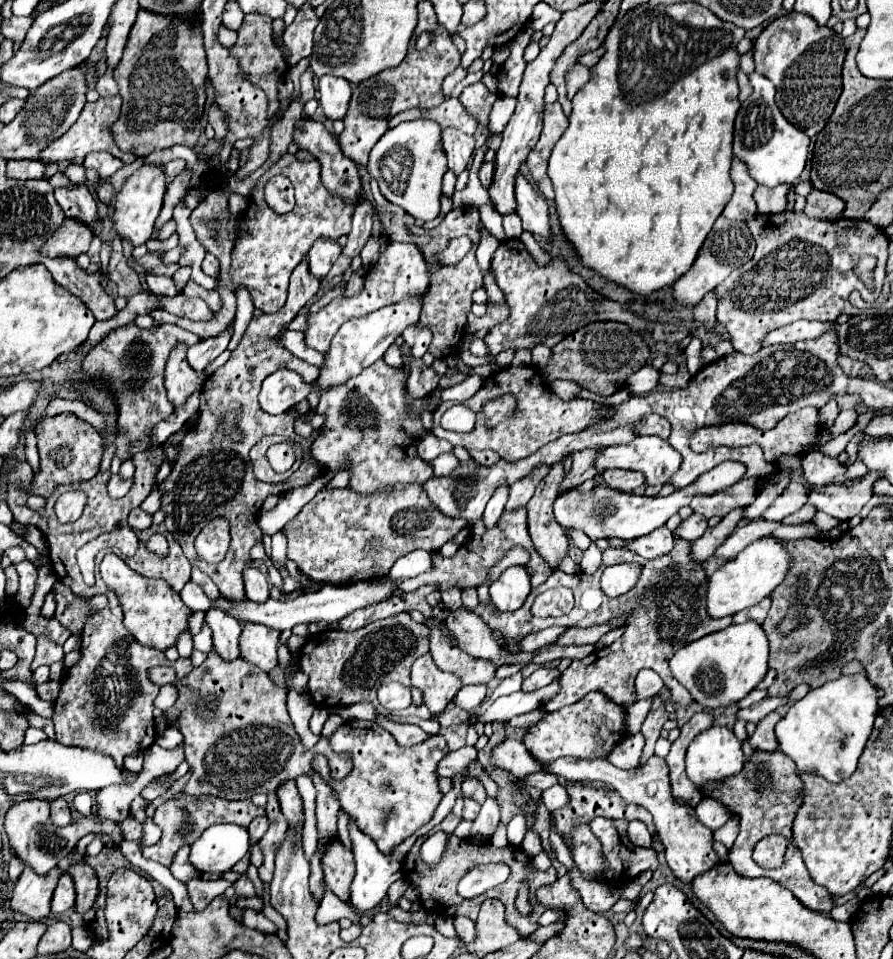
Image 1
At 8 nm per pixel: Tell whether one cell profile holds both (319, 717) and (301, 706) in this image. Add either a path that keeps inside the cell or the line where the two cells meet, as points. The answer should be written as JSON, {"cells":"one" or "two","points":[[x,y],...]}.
{"cells":"two","points":[[317,706],[314,714],[312,715],[312,718],[310,719],[309,728],[311,732],[315,734],[315,736],[319,736]]}

